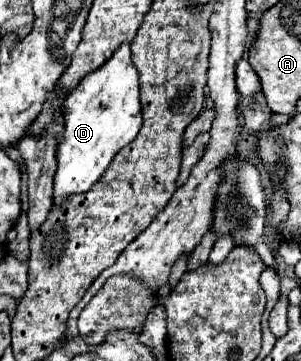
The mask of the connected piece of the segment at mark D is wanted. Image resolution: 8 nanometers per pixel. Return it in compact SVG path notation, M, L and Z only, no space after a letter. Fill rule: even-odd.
M123 43L107 63L103 63L99 69L89 73L77 85L77 89L71 91L71 95L67 95L61 107L61 119L63 119L63 135L57 137L57 149L55 149L57 169L53 177L53 205L57 207L61 203L67 203L69 197L73 197L75 193L87 193L93 187L93 183L103 175L103 171L109 167L115 153L123 149L127 143L131 143L141 129L143 119L141 119L141 103L139 103L139 75L131 61L129 43Z

